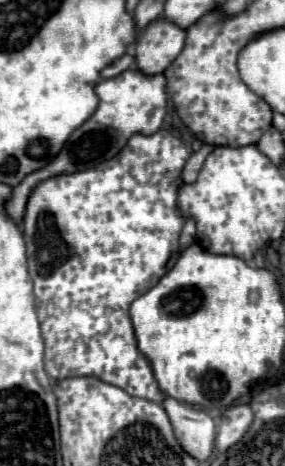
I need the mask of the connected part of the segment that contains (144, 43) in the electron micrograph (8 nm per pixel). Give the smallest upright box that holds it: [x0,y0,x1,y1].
[137,18,185,74]

